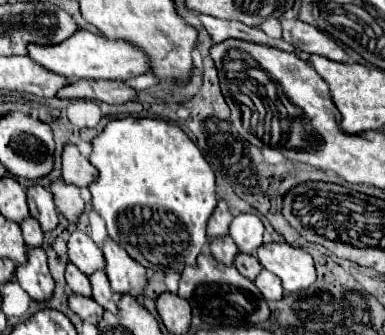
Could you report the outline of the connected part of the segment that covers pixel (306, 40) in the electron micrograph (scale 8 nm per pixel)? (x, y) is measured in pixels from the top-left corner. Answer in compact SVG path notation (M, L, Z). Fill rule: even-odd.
M280 19L280 23L282 23L282 39L294 45L296 49L308 55L316 53L332 61L348 61L348 55L344 53L344 49L314 25L308 25L300 19Z

